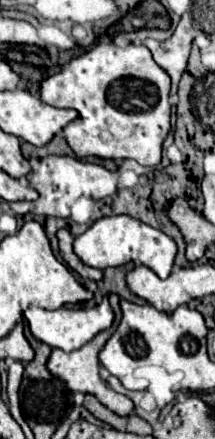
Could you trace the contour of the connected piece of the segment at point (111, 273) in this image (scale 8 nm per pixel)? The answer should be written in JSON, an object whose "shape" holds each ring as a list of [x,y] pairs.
{"shape":[[[124,265],[124,267],[108,267],[104,271],[104,279],[102,281],[108,287],[108,293],[118,293],[122,299],[128,299],[128,301],[134,301],[134,303],[144,303],[136,295],[132,295],[124,285],[124,277],[126,277],[128,269],[130,269],[128,265]]]}

